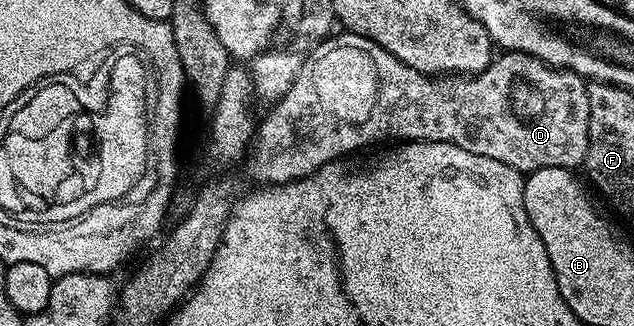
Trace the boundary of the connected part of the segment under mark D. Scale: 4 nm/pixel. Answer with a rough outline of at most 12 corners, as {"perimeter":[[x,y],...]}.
{"perimeter":[[339,31],[252,140],[259,185],[373,140],[585,165],[588,84],[526,52],[425,76]]}

